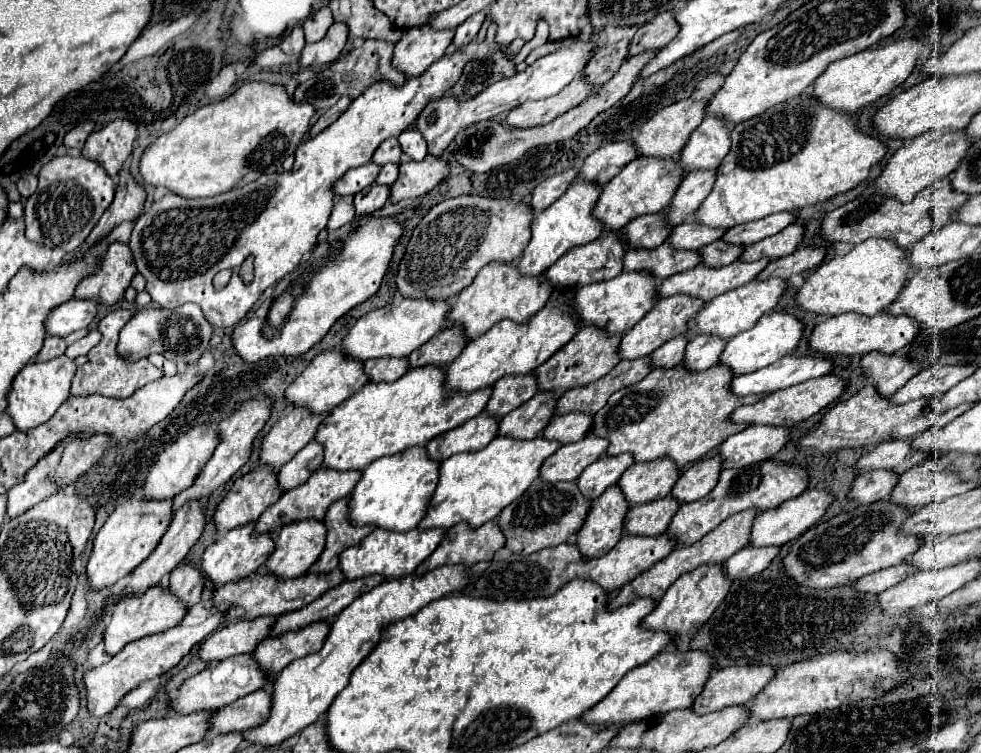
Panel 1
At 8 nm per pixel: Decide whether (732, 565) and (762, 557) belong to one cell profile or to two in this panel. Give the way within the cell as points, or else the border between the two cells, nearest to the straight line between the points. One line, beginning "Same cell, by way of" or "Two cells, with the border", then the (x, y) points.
Same cell, by way of (748, 554)

